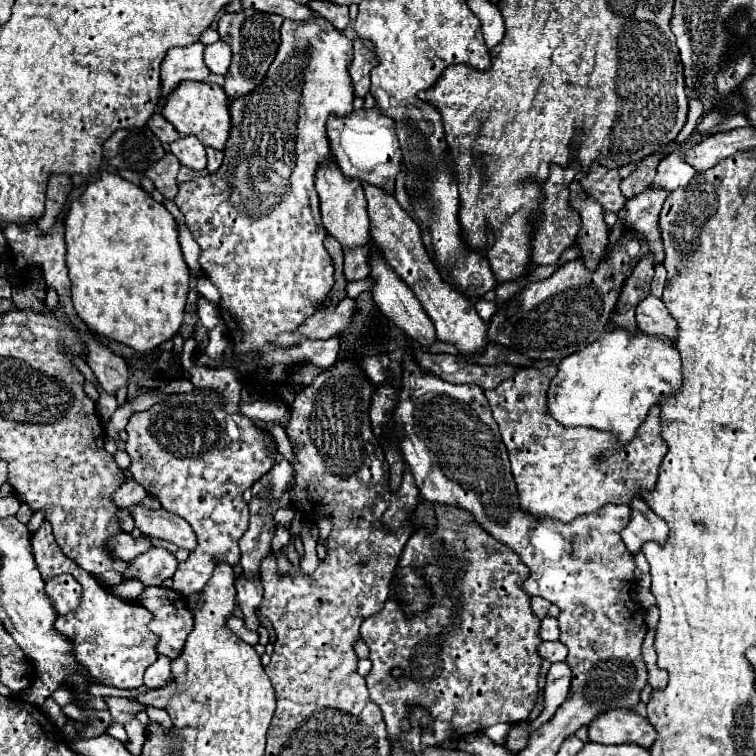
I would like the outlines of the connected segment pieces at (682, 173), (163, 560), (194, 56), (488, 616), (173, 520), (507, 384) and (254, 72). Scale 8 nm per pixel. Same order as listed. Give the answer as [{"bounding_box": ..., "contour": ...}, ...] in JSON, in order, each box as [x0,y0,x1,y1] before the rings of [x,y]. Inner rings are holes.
[{"bounding_box":[650,137,704,191],"contour":[[[700,137],[698,141],[692,141],[690,145],[686,145],[680,153],[672,153],[668,155],[664,161],[660,161],[658,165],[658,173],[654,177],[654,181],[650,183],[652,189],[664,189],[664,191],[674,191],[678,187],[688,185],[688,181],[694,177],[694,169],[684,163],[684,153],[688,149],[692,149],[696,143],[700,143],[704,137]]]},{"bounding_box":[124,549,178,587],"contour":[[[148,549],[130,561],[130,573],[124,579],[138,579],[144,587],[162,587],[164,579],[172,577],[178,567],[178,561],[166,549]]]},{"bounding_box":[162,41,210,101],"contour":[[[198,41],[186,47],[172,47],[162,61],[162,101],[182,83],[182,81],[206,81],[210,69],[202,59],[204,45]]]},{"bounding_box":[360,505,542,753],"contour":[[[434,505],[436,531],[428,533],[418,529],[406,543],[400,557],[402,567],[420,569],[434,591],[432,607],[428,613],[406,617],[400,603],[390,597],[382,611],[368,617],[362,623],[360,637],[370,649],[372,669],[366,677],[372,701],[382,709],[392,745],[400,745],[410,753],[410,745],[400,739],[410,729],[410,709],[422,707],[430,713],[428,729],[422,735],[422,747],[440,745],[444,741],[456,741],[464,735],[478,733],[486,725],[496,723],[520,723],[528,717],[536,703],[538,671],[542,657],[538,655],[540,619],[530,609],[530,597],[522,591],[522,583],[528,579],[528,567],[508,547],[490,537],[474,517],[458,507]],[[392,669],[402,669],[402,677],[394,677]]]},{"bounding_box":[130,503,196,551],"contour":[[[142,503],[132,505],[130,515],[142,535],[164,539],[164,541],[170,541],[182,549],[194,551],[196,539],[194,539],[192,527],[182,517],[178,517],[166,509],[150,511],[150,509],[142,507]]]},{"bounding_box":[484,365,666,523],"contour":[[[548,365],[544,369],[518,369],[510,379],[502,381],[490,391],[484,391],[492,415],[496,423],[500,425],[502,441],[508,449],[508,457],[512,463],[512,475],[518,487],[520,505],[526,513],[534,517],[552,517],[560,519],[564,523],[572,521],[578,515],[586,515],[592,511],[598,511],[606,503],[618,503],[618,505],[630,505],[632,497],[640,497],[638,489],[652,489],[654,481],[658,479],[658,465],[662,457],[666,455],[666,441],[662,441],[660,435],[660,405],[654,405],[650,409],[650,417],[642,421],[642,429],[638,429],[638,437],[630,441],[630,445],[622,445],[618,453],[612,453],[610,457],[602,457],[610,445],[614,445],[614,437],[608,437],[608,433],[602,433],[598,429],[562,429],[558,421],[552,421],[550,413],[546,413],[546,389],[556,373],[556,365]]]},{"bounding_box":[218,9,284,99],"contour":[[[244,9],[240,13],[224,13],[220,17],[218,35],[222,41],[226,41],[232,47],[232,63],[226,73],[226,83],[222,87],[230,99],[252,93],[252,89],[258,89],[258,83],[264,81],[268,67],[274,61],[278,45],[280,45],[282,21],[284,21],[282,17],[254,11],[254,9]]]}]

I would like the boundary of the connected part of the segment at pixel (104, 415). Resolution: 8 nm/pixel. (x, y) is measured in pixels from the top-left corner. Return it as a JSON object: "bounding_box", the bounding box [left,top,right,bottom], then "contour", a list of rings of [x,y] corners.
{"bounding_box":[96,383,118,423],"contour":[[[97,383],[97,390],[99,398],[96,402],[96,411],[100,420],[105,423],[118,408],[118,403],[116,397],[107,393],[99,383]]]}

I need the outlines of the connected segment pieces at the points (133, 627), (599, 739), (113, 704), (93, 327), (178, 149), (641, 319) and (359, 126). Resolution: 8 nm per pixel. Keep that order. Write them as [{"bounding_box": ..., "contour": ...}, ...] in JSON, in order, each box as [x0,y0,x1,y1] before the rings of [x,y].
[{"bounding_box":[32,521,158,689],"contour":[[[46,521],[32,535],[32,549],[38,571],[42,573],[44,581],[60,573],[70,573],[82,585],[82,605],[78,605],[74,613],[62,615],[54,621],[54,629],[72,641],[72,655],[76,657],[76,663],[86,667],[90,675],[104,685],[112,685],[118,689],[142,687],[142,675],[146,667],[158,659],[156,653],[158,637],[148,629],[152,613],[142,605],[138,605],[136,601],[122,601],[114,597],[104,589],[100,581],[94,579],[94,575],[86,573],[74,561],[64,557]]]},{"bounding_box":[588,709,656,747],"contour":[[[612,709],[598,715],[588,725],[588,737],[592,743],[602,745],[620,745],[636,743],[640,747],[650,747],[656,739],[654,727],[646,717],[628,709]]]},{"bounding_box":[106,697,144,725],"contour":[[[106,697],[106,705],[108,705],[108,711],[112,713],[112,717],[122,725],[134,717],[134,711],[144,709],[144,705],[140,705],[138,701],[122,699],[122,697]]]},{"bounding_box":[66,173,190,353],"contour":[[[102,173],[100,181],[86,187],[80,205],[70,205],[66,215],[66,265],[72,281],[74,309],[90,331],[128,345],[138,353],[150,353],[178,333],[188,297],[190,271],[182,257],[174,217],[138,185],[120,175]]]},{"bounding_box":[168,137,206,171],"contour":[[[182,137],[168,147],[170,153],[174,153],[184,167],[190,167],[194,171],[206,169],[206,149],[196,137]]]},{"bounding_box":[636,297,678,341],"contour":[[[646,297],[636,307],[636,323],[640,331],[650,335],[664,335],[670,341],[676,341],[678,337],[678,321],[670,317],[668,309],[662,305],[658,297]]]},{"bounding_box":[326,109,400,193],"contour":[[[358,109],[346,117],[330,117],[326,123],[326,133],[330,141],[330,151],[346,177],[356,177],[370,185],[384,189],[386,193],[394,191],[394,181],[400,171],[400,145],[394,133],[394,121],[374,109]]]}]

